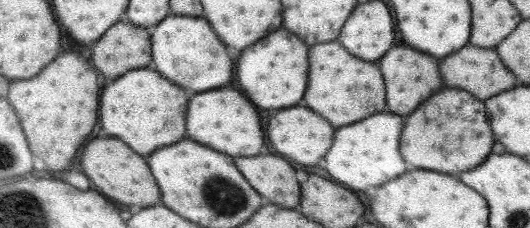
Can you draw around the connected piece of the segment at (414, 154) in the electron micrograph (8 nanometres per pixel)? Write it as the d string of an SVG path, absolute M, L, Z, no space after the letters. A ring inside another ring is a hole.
M442 89L420 103L408 115L400 135L399 152L402 159L416 169L432 169L446 175L458 175L460 171L480 165L490 153L492 143L494 139L490 133L484 103L466 91Z

